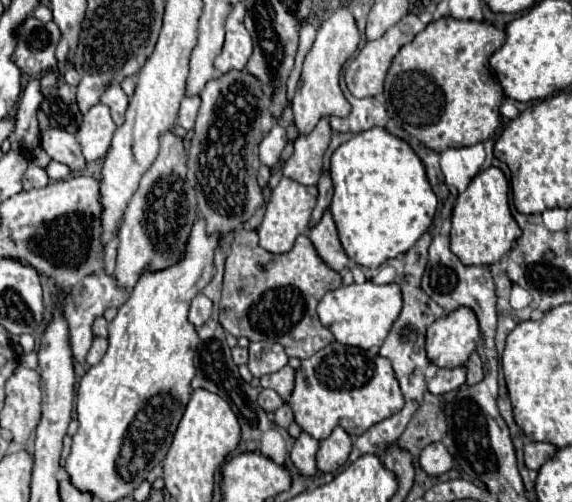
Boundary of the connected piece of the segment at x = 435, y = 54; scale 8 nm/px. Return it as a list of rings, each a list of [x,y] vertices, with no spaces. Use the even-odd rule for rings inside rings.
[[[441,17],[431,21],[425,31],[401,47],[395,55],[385,79],[385,95],[395,109],[395,117],[403,123],[403,129],[423,141],[429,149],[441,153],[449,147],[469,147],[479,141],[487,141],[501,123],[499,105],[503,101],[503,89],[491,71],[491,55],[505,43],[505,31],[487,21],[461,21],[453,17]]]

